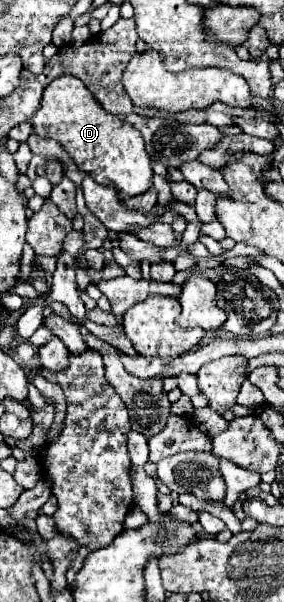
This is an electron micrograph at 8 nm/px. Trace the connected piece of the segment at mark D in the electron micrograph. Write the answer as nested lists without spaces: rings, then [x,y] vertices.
[[[58,77],[44,89],[40,109],[34,115],[34,131],[40,137],[58,141],[70,153],[80,171],[92,175],[100,185],[114,187],[120,199],[142,195],[152,187],[152,161],[140,131],[104,111],[78,77]]]

